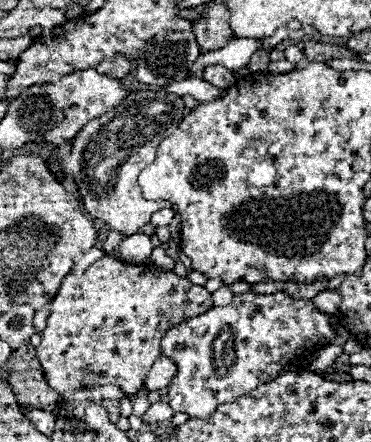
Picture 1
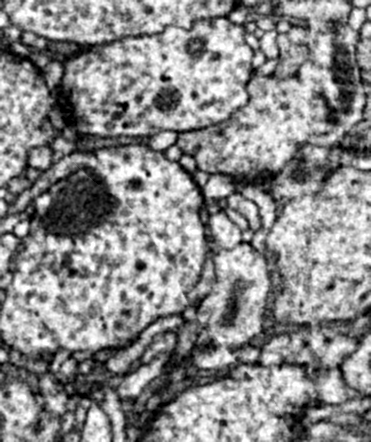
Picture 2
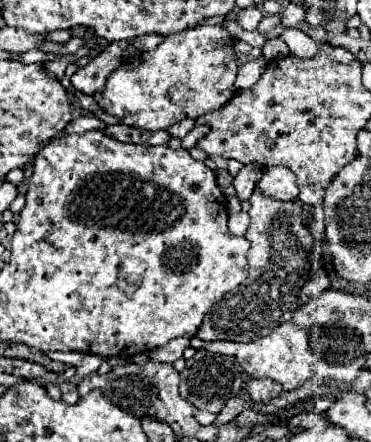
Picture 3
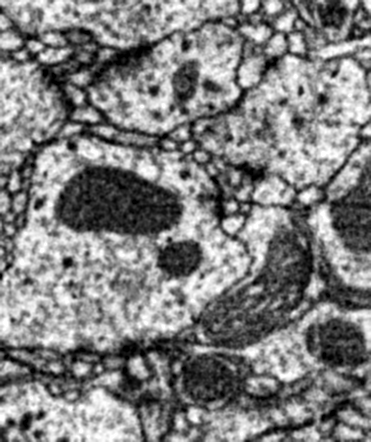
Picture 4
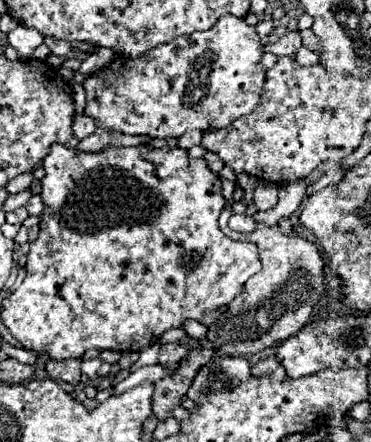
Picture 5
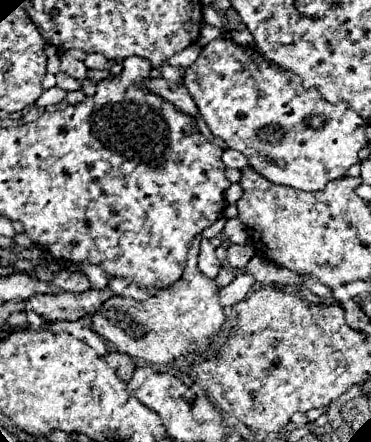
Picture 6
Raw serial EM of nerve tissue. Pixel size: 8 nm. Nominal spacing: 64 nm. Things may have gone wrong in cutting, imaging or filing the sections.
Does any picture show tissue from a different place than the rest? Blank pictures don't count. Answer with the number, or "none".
none

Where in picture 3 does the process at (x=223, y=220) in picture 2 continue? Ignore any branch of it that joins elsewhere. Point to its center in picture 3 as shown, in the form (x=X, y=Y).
(x=238, y=224)

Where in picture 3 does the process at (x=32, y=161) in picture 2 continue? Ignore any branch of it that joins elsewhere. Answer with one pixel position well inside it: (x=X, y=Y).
(x=121, y=246)

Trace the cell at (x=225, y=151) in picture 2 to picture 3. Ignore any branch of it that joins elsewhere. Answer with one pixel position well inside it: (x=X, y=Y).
(x=305, y=114)

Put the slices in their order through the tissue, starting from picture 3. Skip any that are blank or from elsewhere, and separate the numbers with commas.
3, 4, 1, 5, 6, 2

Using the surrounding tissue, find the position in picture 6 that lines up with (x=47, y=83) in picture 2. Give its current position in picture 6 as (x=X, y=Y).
(x=194, y=33)

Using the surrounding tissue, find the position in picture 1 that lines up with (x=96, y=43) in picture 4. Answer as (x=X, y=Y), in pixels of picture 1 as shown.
(x=318, y=378)

